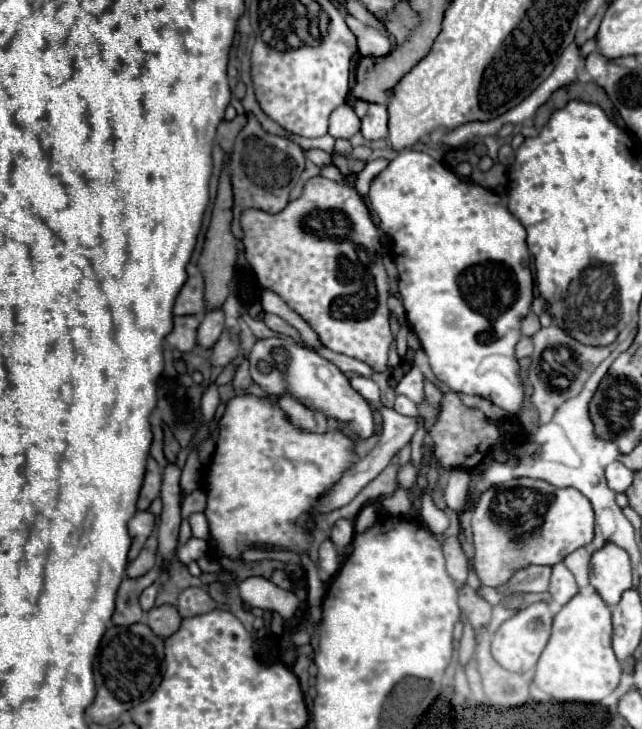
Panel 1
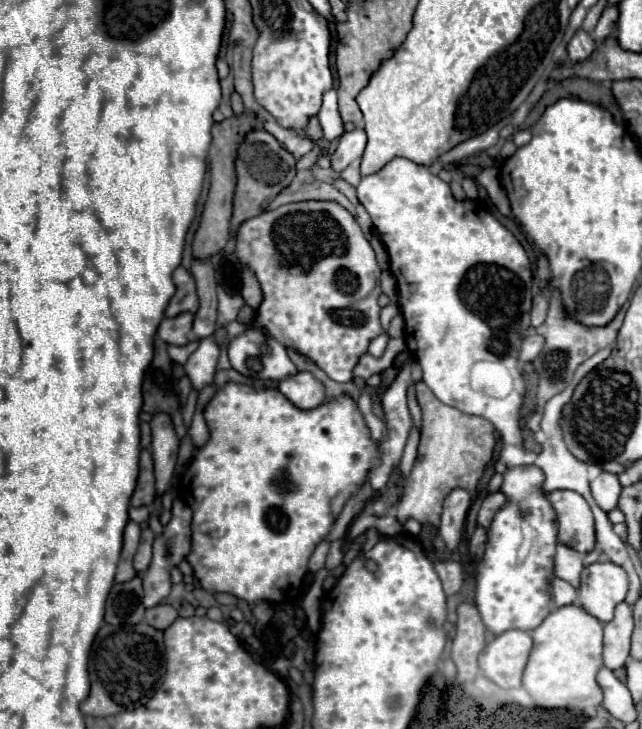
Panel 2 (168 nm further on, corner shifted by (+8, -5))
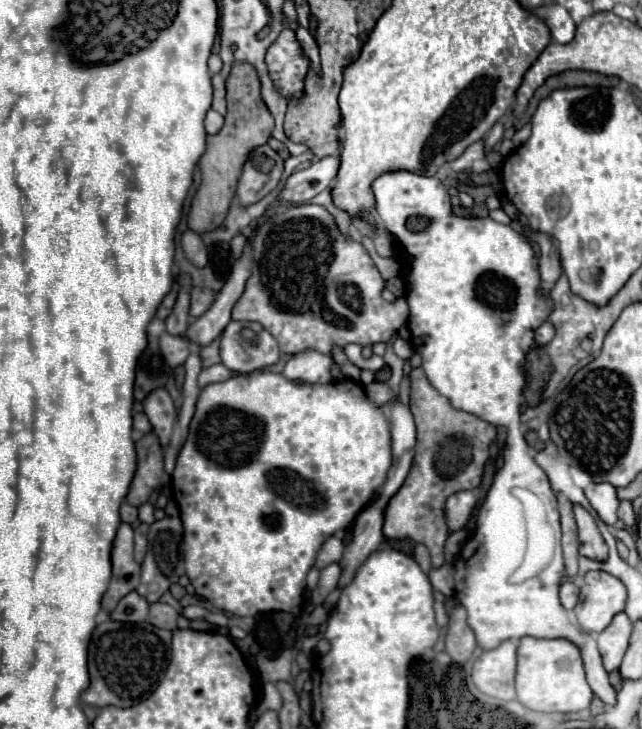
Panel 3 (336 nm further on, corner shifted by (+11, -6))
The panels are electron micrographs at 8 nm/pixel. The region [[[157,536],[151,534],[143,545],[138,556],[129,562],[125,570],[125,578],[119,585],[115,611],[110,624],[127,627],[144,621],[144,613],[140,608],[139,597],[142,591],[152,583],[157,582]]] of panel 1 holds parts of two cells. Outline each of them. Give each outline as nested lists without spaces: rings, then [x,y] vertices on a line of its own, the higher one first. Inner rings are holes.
[[[151,534],[147,539],[146,544],[143,545],[138,556],[134,560],[129,562],[127,569],[125,570],[125,576],[130,579],[142,577],[149,573],[151,569],[157,567],[157,536]]]
[[[151,569],[142,577],[130,579],[125,576],[123,578],[117,591],[115,611],[112,614],[110,624],[127,627],[127,625],[144,621],[139,597],[146,587],[157,582],[156,577],[158,577],[158,569]]]

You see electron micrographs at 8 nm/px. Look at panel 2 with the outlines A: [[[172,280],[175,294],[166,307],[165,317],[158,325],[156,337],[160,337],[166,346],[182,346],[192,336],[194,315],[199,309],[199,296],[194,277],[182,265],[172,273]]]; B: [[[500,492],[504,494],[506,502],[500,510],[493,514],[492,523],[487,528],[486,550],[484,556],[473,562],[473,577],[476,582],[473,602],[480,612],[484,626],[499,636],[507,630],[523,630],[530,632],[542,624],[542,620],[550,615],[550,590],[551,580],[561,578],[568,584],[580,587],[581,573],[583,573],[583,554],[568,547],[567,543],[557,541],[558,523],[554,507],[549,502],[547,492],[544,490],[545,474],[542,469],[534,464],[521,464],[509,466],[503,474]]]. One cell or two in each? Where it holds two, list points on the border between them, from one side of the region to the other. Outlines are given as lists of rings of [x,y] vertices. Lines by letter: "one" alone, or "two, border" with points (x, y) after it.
A: two, border (194, 313), (192, 311), (181, 311), (174, 316), (165, 317)
B: two, border (558, 542), (554, 554), (555, 576)

